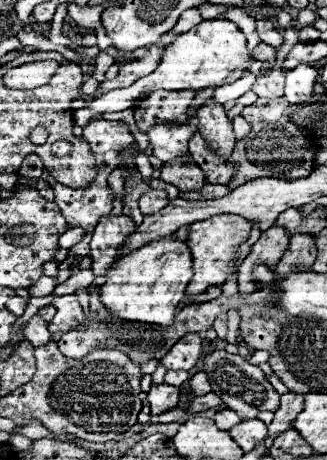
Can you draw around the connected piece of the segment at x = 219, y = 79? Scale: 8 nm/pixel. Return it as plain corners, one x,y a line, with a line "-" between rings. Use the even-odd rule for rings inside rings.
226,19
202,21
198,27
190,29
188,33
178,35
178,39
170,47
164,49
162,61
154,73
138,79
126,89
114,89
106,95
94,97
92,103
86,101
86,105
74,113
74,125
86,127
86,123
92,121
96,115
104,115
108,111
124,111
128,109
128,103
148,97
154,89
200,91
208,87
220,87
226,83
234,83
246,71
248,61
250,61
250,51
246,49
246,37
232,21
226,21

